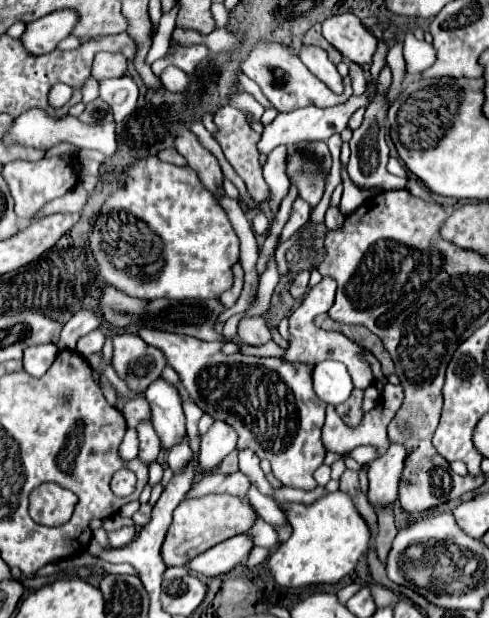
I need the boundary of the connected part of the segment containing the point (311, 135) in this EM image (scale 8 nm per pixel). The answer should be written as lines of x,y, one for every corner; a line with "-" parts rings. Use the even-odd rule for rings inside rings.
373,81
367,85
367,91
363,95
351,95
345,103
341,103
337,107
329,107
329,109
303,107
303,109
295,109
295,111
289,111
289,113
279,113
269,125
263,125
263,133
261,133
257,149
259,149
261,155
269,155
269,151
273,151
279,145
293,147
301,141
327,141
333,133
341,133
347,127
349,117
359,107
367,107
371,97
373,97

